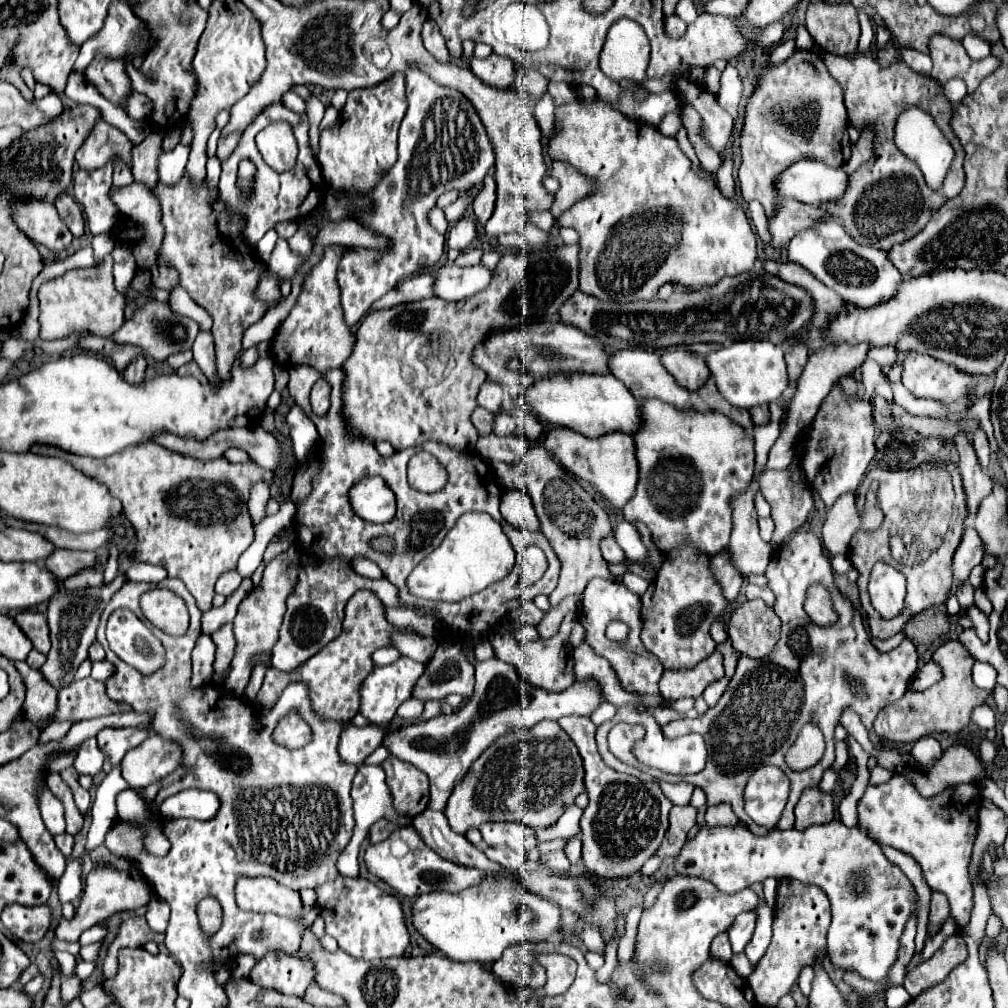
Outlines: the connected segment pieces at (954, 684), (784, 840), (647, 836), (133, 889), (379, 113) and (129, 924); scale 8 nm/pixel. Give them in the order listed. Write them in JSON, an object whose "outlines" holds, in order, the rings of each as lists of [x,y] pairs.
{"outlines":[[[[952,639],[942,643],[932,653],[932,661],[942,669],[942,679],[922,693],[914,693],[914,691],[904,693],[904,697],[898,699],[898,703],[892,703],[888,709],[882,709],[882,713],[874,723],[874,731],[880,737],[890,741],[900,741],[900,743],[912,743],[930,733],[956,735],[970,727],[972,711],[988,699],[988,693],[972,683],[970,671],[974,659],[966,653],[966,649],[962,649],[958,641]]],[[[836,819],[826,825],[810,827],[804,833],[796,829],[770,831],[764,837],[754,835],[744,823],[720,825],[720,827],[704,825],[696,837],[688,839],[682,845],[676,857],[674,869],[678,875],[706,879],[718,891],[726,895],[738,893],[754,883],[764,883],[768,877],[774,877],[774,879],[790,877],[790,879],[802,881],[804,885],[814,885],[822,889],[832,905],[832,923],[828,929],[826,955],[834,967],[842,971],[854,971],[862,979],[868,979],[868,981],[882,981],[888,975],[890,965],[898,957],[900,937],[904,933],[904,927],[908,919],[918,913],[918,895],[914,891],[914,885],[900,871],[900,867],[888,861],[886,855],[880,851],[878,843],[870,841],[870,837],[862,829],[846,827],[842,821],[836,821]]],[[[570,715],[562,717],[558,723],[576,743],[586,769],[584,785],[590,803],[580,819],[582,861],[588,873],[596,879],[626,879],[634,875],[660,847],[662,837],[668,829],[668,813],[672,809],[672,803],[658,789],[658,783],[640,781],[632,775],[620,775],[602,761],[594,739],[596,725],[590,717]]],[[[94,867],[86,879],[86,887],[84,887],[84,893],[80,897],[80,905],[74,913],[74,918],[72,920],[60,919],[54,937],[64,939],[64,941],[78,941],[84,930],[108,919],[108,917],[112,917],[112,915],[116,915],[116,913],[146,907],[150,903],[150,899],[152,897],[150,897],[150,889],[146,883],[130,879],[126,873],[114,871],[110,867]]],[[[394,73],[386,81],[378,83],[376,87],[356,89],[350,91],[348,101],[340,113],[342,119],[338,119],[336,129],[327,129],[320,132],[320,153],[318,161],[322,167],[322,175],[326,184],[332,191],[348,191],[351,187],[368,191],[374,181],[380,181],[384,177],[384,171],[390,169],[396,161],[396,139],[398,139],[398,127],[404,119],[404,113],[408,109],[406,101],[406,79],[404,73]]],[[[134,917],[134,919],[124,921],[122,927],[120,927],[120,933],[116,935],[116,939],[108,947],[108,955],[106,955],[104,967],[102,967],[104,969],[104,977],[106,979],[114,977],[114,973],[116,973],[116,957],[118,957],[120,949],[124,949],[124,947],[142,947],[148,941],[154,941],[154,943],[162,945],[164,933],[154,933],[148,927],[144,917]]]]}

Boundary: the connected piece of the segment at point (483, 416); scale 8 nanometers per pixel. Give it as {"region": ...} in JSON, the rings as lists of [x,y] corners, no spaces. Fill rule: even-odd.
{"region":[[[476,407],[474,409],[474,413],[472,413],[472,417],[470,417],[470,421],[472,421],[472,425],[478,429],[478,433],[480,435],[488,435],[488,433],[492,433],[492,429],[494,429],[494,413],[492,411],[488,411],[488,409],[484,409],[484,407]]]}

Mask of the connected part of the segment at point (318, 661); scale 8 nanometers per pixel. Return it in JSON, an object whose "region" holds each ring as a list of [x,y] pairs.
{"region":[[[368,589],[354,593],[346,603],[346,617],[340,637],[336,637],[334,641],[330,641],[330,645],[326,645],[314,657],[310,657],[310,661],[302,669],[298,669],[298,673],[284,673],[270,667],[256,695],[256,707],[264,711],[272,709],[290,681],[306,681],[310,685],[310,697],[314,701],[314,709],[322,717],[334,721],[344,721],[344,719],[350,721],[360,709],[360,685],[374,669],[372,653],[382,647],[392,647],[392,635],[400,631],[414,633],[412,627],[396,627],[386,621],[386,609],[382,601],[376,597],[376,593]]]}

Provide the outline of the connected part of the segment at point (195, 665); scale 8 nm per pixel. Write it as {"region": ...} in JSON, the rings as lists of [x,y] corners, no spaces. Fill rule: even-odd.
{"region":[[[202,633],[192,651],[192,685],[194,687],[198,687],[202,683],[210,683],[214,651],[216,651],[214,641],[210,639],[210,635]]]}

